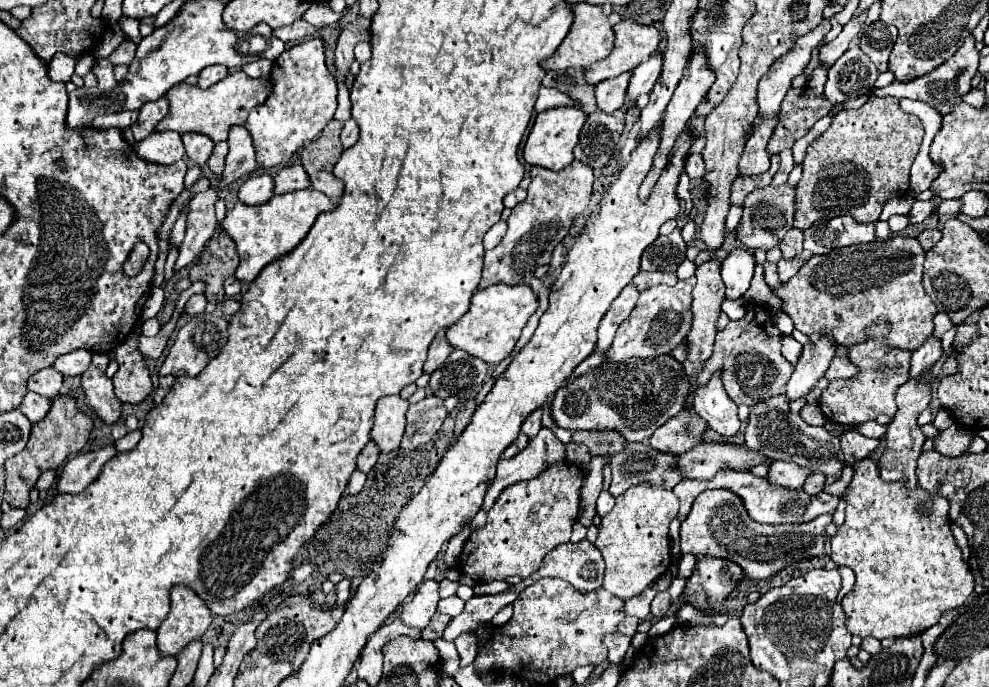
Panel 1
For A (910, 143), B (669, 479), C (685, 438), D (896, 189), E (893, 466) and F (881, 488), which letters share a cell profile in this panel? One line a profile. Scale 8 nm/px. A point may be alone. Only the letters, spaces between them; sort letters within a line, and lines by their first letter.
A D
B
C
E
F

